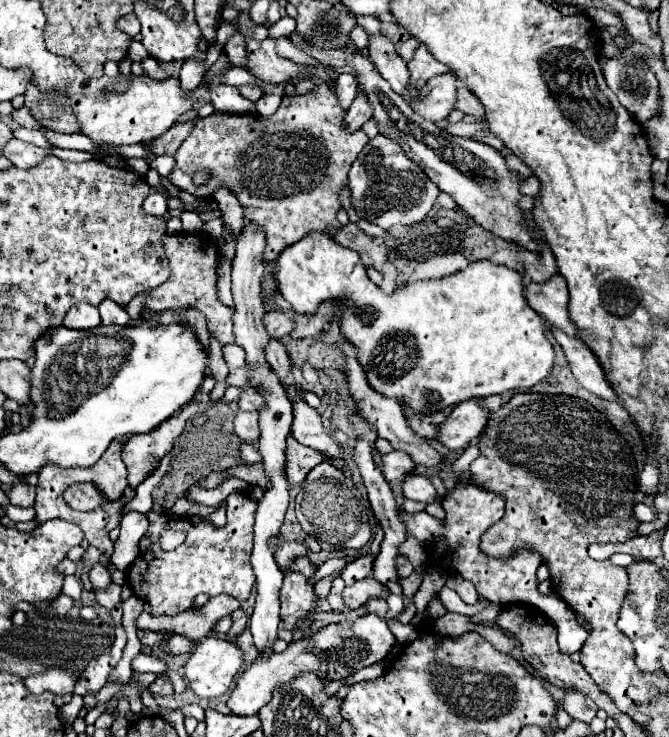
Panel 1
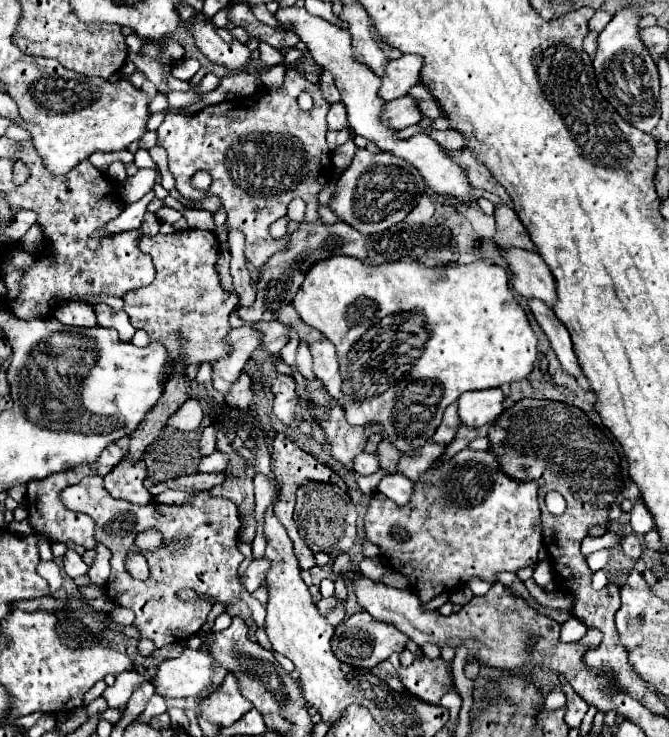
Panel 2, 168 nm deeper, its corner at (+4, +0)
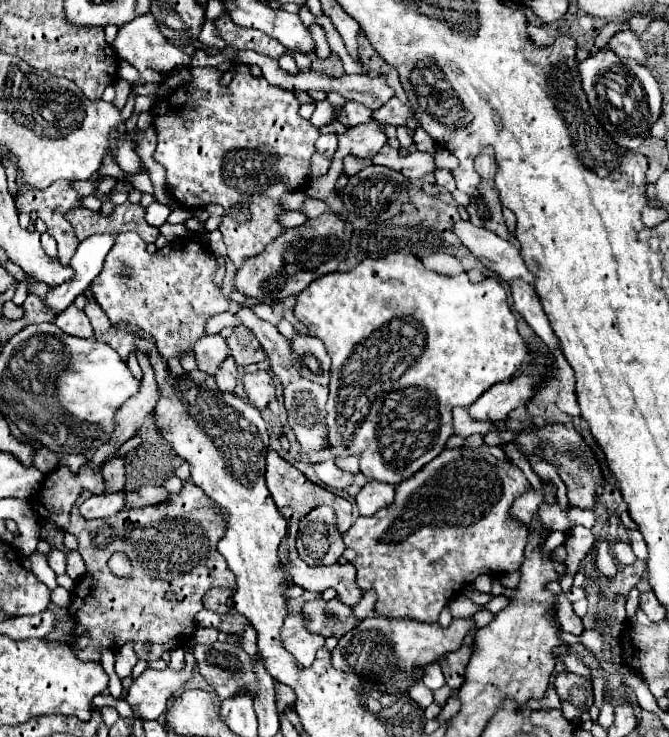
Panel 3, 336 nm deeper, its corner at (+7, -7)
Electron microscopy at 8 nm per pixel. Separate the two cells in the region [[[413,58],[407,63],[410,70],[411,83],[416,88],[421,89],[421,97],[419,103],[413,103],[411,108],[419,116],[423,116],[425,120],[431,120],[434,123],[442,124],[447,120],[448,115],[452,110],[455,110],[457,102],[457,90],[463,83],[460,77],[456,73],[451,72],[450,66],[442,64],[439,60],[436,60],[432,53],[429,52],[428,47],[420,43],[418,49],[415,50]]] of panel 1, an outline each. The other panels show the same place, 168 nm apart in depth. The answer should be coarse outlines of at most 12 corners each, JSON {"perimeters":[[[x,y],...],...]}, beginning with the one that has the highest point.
{"perimeters":[[[424,44],[407,65],[411,83],[422,89],[431,78],[451,72]],[[454,72],[428,80],[411,108],[442,124],[463,83]]]}

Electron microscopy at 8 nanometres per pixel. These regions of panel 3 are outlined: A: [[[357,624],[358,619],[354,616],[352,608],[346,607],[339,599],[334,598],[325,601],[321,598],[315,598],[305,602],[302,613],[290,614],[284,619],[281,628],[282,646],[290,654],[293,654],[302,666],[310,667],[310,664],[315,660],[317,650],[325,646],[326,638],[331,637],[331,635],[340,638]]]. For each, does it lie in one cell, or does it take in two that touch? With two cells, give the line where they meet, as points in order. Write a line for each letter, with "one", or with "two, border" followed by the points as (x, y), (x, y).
A: two, border (302, 613), (307, 620), (306, 626), (325, 638)

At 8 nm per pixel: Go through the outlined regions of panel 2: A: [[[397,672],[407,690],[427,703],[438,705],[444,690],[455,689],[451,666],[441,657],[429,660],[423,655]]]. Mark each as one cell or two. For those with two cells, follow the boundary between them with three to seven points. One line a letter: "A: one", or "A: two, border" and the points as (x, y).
A: one

